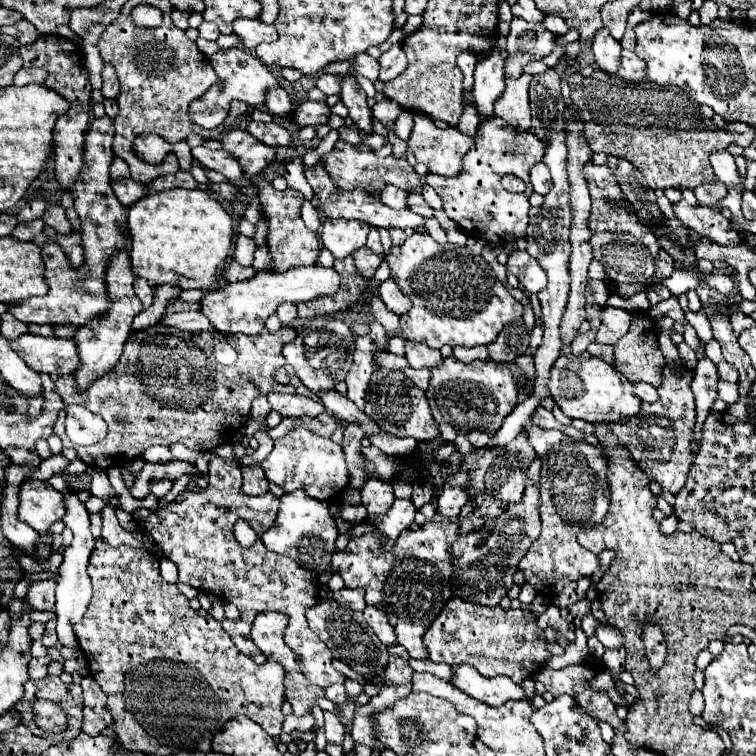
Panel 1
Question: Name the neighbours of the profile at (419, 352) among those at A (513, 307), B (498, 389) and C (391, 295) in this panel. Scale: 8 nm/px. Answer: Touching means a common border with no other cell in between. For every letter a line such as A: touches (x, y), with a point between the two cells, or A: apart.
A: touches (423, 342)
B: touches (438, 364)
C: apart

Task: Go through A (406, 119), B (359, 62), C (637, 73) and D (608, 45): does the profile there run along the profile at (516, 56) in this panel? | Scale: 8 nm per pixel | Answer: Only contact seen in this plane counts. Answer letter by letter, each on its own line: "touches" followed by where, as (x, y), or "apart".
A: apart
B: apart
C: apart
D: apart

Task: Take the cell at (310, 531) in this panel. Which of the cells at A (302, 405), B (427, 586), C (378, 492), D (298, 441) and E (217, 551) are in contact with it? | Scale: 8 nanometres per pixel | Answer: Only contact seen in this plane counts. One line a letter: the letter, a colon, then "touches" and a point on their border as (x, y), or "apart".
A: apart
B: touches (331, 560)
C: apart
D: touches (308, 495)
E: touches (288, 557)

